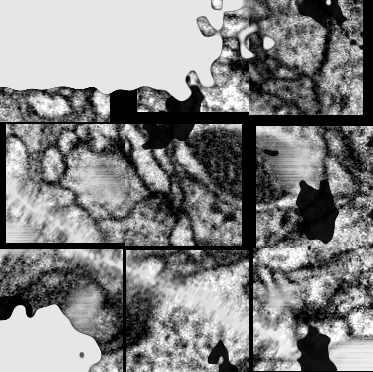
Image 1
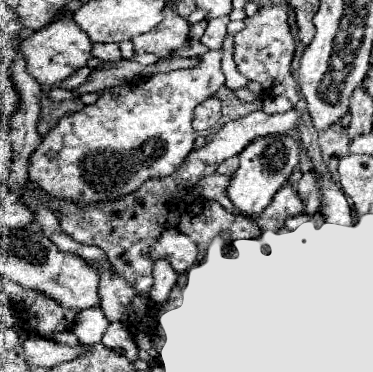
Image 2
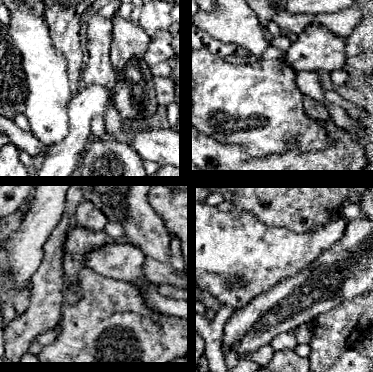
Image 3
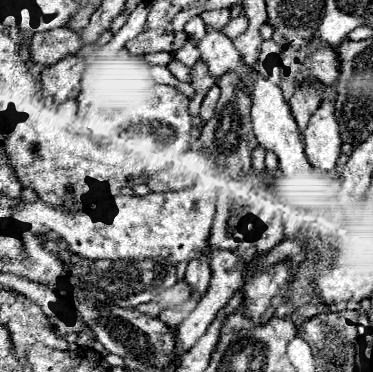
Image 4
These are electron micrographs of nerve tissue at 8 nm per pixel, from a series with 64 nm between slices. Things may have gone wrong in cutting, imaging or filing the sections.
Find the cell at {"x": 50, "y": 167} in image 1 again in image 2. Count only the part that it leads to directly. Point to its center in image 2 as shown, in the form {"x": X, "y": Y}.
{"x": 306, "y": 187}

